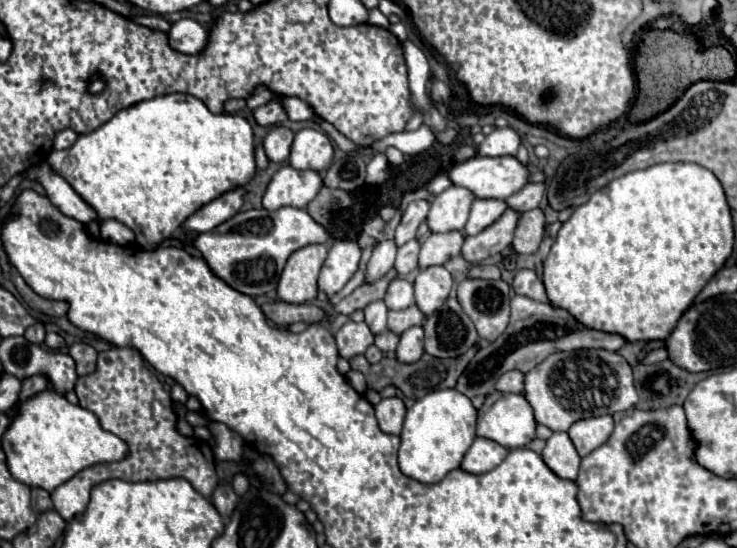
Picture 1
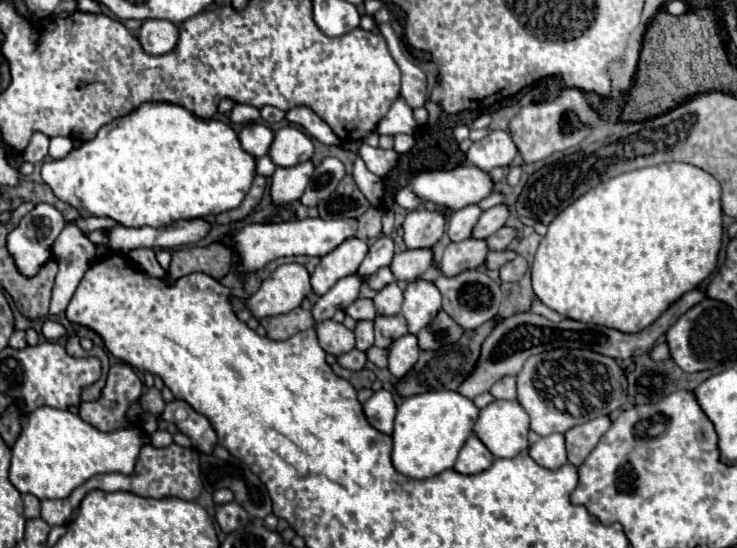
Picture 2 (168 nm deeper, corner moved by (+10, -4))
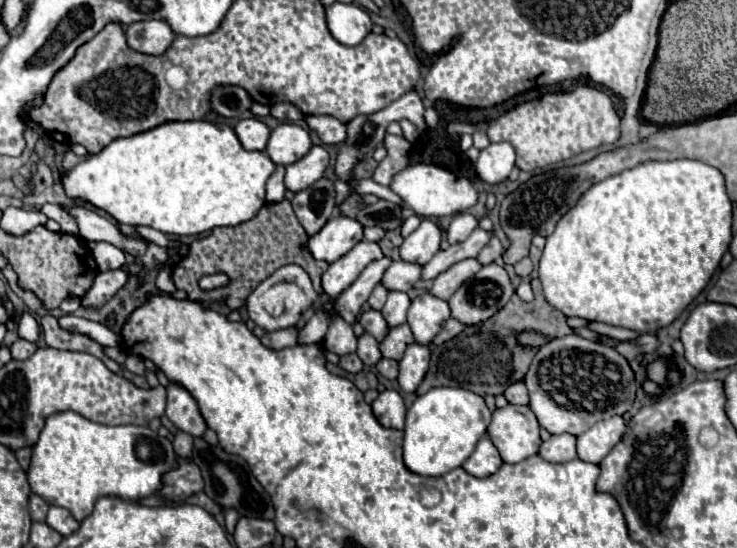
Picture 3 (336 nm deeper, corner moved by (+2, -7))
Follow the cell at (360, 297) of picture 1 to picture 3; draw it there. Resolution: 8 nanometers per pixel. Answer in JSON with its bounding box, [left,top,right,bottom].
[359,310,389,342]

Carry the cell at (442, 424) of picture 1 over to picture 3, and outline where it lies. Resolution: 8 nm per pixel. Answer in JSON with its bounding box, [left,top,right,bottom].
[403,388,491,476]

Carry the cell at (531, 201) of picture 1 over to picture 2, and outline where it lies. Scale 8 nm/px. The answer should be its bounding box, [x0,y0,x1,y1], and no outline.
[473,205,509,237]

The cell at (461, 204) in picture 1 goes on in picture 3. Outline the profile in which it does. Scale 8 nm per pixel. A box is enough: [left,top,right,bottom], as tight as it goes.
[399,218,441,266]

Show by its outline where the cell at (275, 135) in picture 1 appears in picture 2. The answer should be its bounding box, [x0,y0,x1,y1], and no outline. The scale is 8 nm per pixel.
[239,123,273,157]

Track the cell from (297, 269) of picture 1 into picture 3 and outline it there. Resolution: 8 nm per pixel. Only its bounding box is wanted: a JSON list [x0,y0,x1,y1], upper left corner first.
[247,264,317,332]

